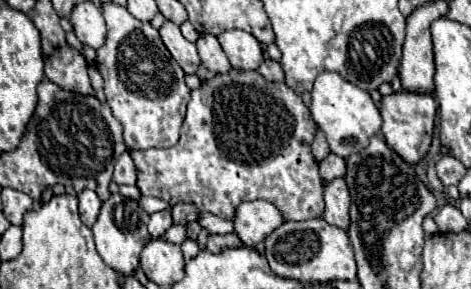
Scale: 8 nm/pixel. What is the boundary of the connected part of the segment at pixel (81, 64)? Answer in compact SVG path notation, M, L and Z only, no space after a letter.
M55 50L51 56L45 56L45 78L55 82L57 86L77 92L77 94L93 94L89 74L87 74L87 64L81 52L73 50L73 62L63 64L59 52Z

